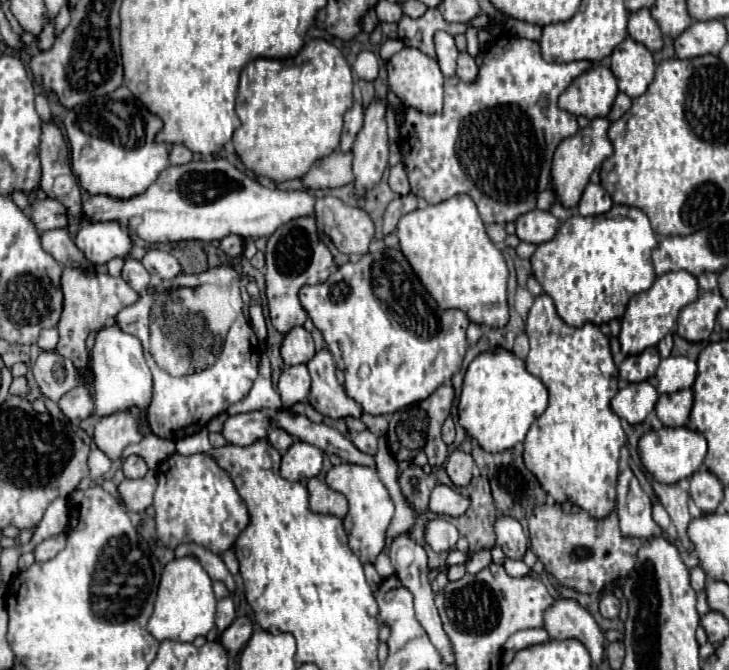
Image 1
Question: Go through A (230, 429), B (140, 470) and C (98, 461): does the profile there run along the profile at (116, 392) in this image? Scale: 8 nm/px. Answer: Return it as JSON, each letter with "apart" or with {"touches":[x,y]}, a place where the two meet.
{"A":"apart","B":"apart","C":"apart"}

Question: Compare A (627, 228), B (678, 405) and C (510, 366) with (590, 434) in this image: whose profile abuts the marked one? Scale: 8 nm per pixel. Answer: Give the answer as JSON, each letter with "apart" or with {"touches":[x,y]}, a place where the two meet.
{"A":{"touches":[562,318]},"B":"apart","C":{"touches":[547,397]}}

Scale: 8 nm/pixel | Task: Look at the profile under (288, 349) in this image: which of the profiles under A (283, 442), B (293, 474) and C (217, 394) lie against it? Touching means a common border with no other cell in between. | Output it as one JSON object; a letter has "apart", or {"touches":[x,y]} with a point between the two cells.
{"A":"apart","B":"apart","C":"apart"}

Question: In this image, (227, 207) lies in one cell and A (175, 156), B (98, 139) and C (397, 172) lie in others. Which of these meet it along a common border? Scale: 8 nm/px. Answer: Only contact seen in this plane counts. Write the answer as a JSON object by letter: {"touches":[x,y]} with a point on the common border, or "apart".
{"A":{"touches":[183,163]},"B":{"touches":[133,195]},"C":"apart"}

